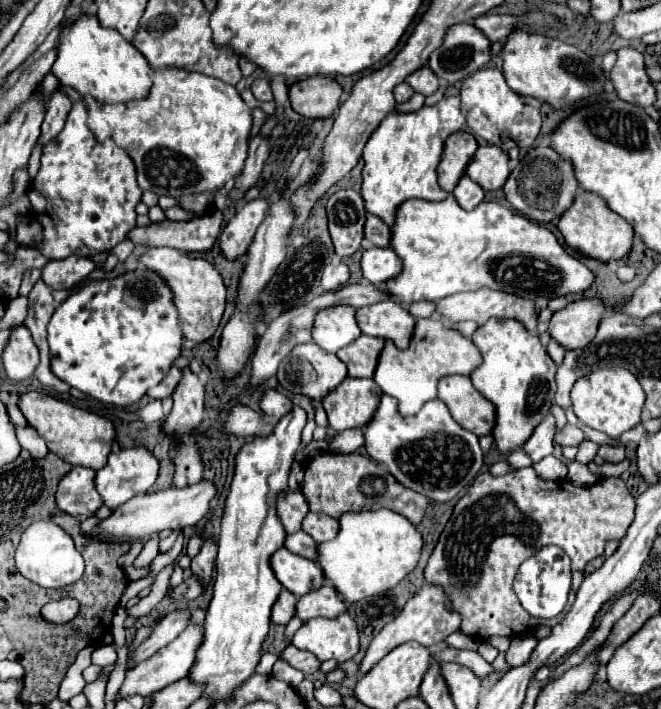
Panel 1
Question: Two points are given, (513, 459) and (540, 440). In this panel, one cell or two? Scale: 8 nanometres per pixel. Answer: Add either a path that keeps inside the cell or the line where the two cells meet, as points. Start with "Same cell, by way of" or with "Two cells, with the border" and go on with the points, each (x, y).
Two cells, with the border (521, 449), (526, 454), (528, 454), (530, 458), (532, 458), (532, 462), (534, 463)

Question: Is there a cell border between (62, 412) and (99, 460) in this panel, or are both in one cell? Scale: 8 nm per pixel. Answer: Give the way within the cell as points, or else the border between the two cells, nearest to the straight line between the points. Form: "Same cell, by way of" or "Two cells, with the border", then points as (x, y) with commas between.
Same cell, by way of (86, 455)

